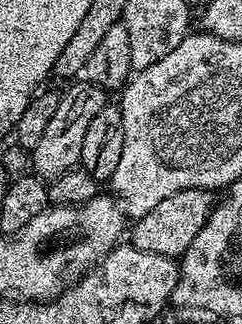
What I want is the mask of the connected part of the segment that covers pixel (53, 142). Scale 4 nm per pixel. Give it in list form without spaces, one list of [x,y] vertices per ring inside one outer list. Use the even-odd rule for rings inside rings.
[[[73,82],[66,88],[69,89],[60,93],[60,100],[55,114],[51,117],[51,122],[44,128],[43,135],[31,151],[32,171],[46,182],[57,180],[65,172],[70,172],[72,168],[80,165],[83,137],[87,135],[87,126],[91,126],[95,114],[99,114],[99,110],[103,110],[107,103],[105,89],[94,84]]]

